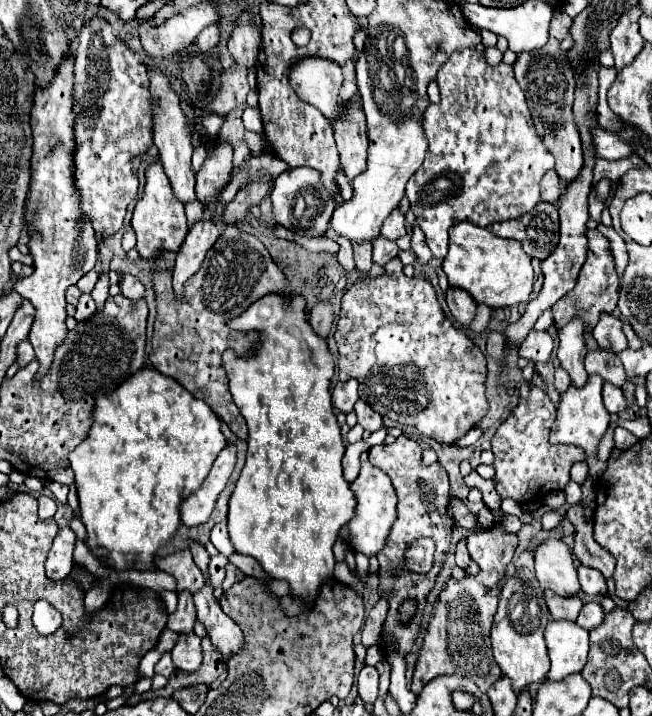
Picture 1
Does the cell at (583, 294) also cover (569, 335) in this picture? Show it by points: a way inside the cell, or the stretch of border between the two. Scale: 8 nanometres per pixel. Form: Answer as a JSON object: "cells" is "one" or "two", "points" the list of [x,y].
{"cells":"two","points":[[558,330],[561,329],[561,327],[567,325],[567,323],[570,323],[574,318],[581,318],[583,320],[585,329]]}

